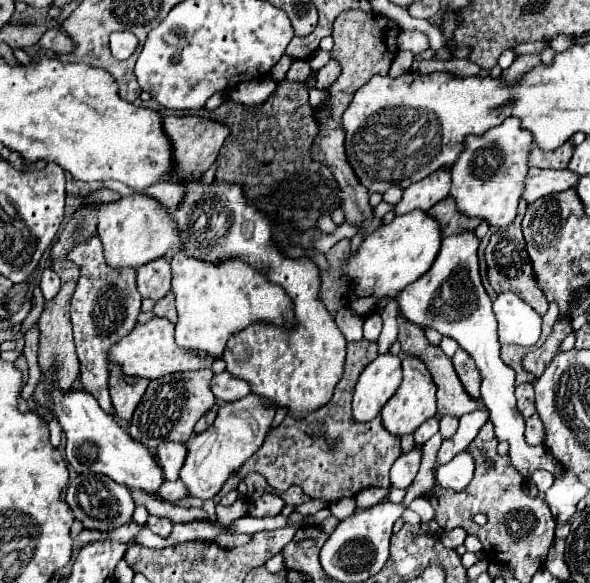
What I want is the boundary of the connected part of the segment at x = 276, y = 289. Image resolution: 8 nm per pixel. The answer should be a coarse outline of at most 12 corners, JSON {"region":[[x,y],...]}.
{"region":[[171,259],[177,345],[221,357],[253,321],[291,325],[253,267]]}

